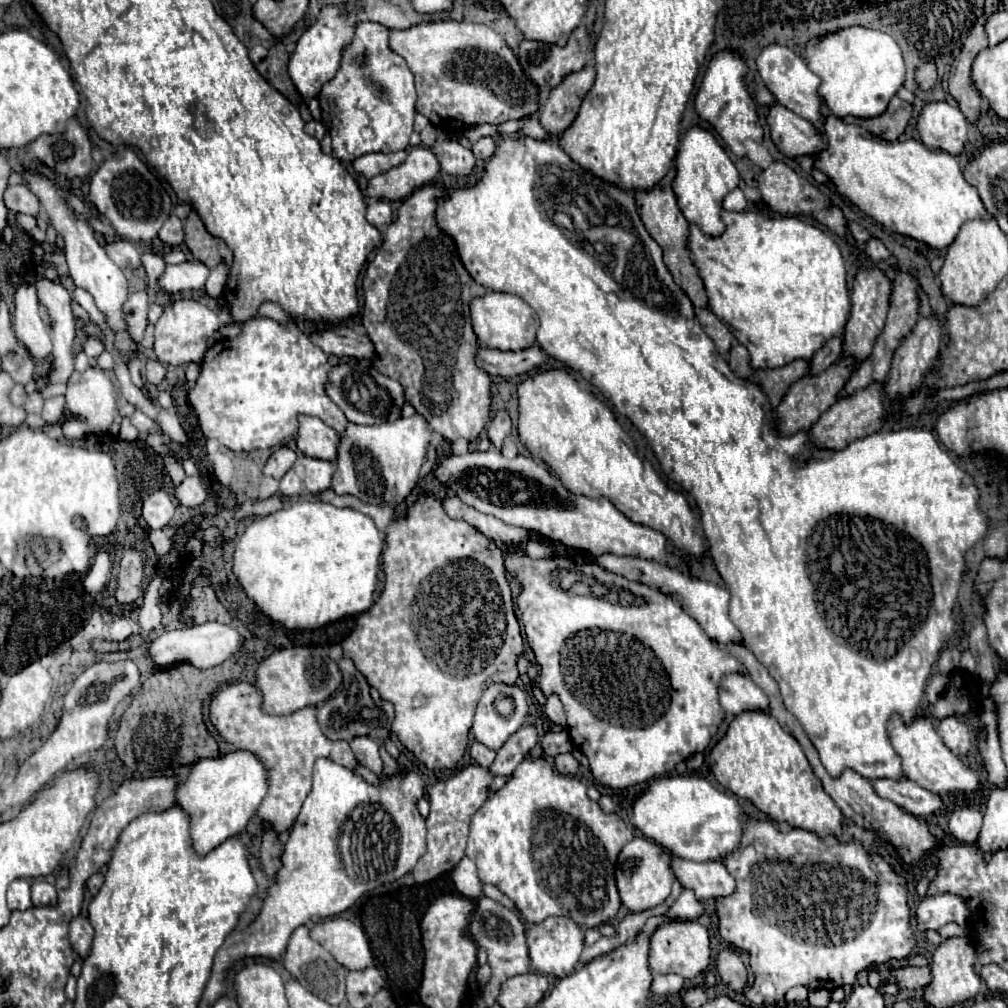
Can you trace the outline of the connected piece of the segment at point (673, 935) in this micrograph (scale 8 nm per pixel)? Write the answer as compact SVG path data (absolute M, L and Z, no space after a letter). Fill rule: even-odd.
M668 922L660 926L652 940L650 940L650 956L648 956L652 972L662 972L662 974L680 974L684 978L696 978L698 974L706 972L710 966L710 940L708 932L702 924L698 922Z

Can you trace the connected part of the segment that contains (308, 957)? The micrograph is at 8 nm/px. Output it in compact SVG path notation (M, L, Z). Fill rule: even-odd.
M306 924L298 926L292 932L288 948L286 948L286 954L284 954L284 966L306 990L316 994L318 998L322 998L322 1000L326 1000L326 1002L330 1002L334 1006L342 1004L342 1000L346 998L346 994L344 994L344 988L346 988L346 982L344 982L346 970L344 970L344 966L338 964L330 956L330 952L326 952L316 940L312 940L310 928Z

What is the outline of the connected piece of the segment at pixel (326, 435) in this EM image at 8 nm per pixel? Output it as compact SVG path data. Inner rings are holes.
M298 416L296 446L312 458L336 460L338 434L316 416Z

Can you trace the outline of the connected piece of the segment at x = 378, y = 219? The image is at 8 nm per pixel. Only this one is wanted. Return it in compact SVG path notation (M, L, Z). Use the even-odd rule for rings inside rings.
M376 200L372 204L368 204L366 208L366 220L376 226L376 228L382 228L382 226L388 226L392 222L392 208L386 200Z

